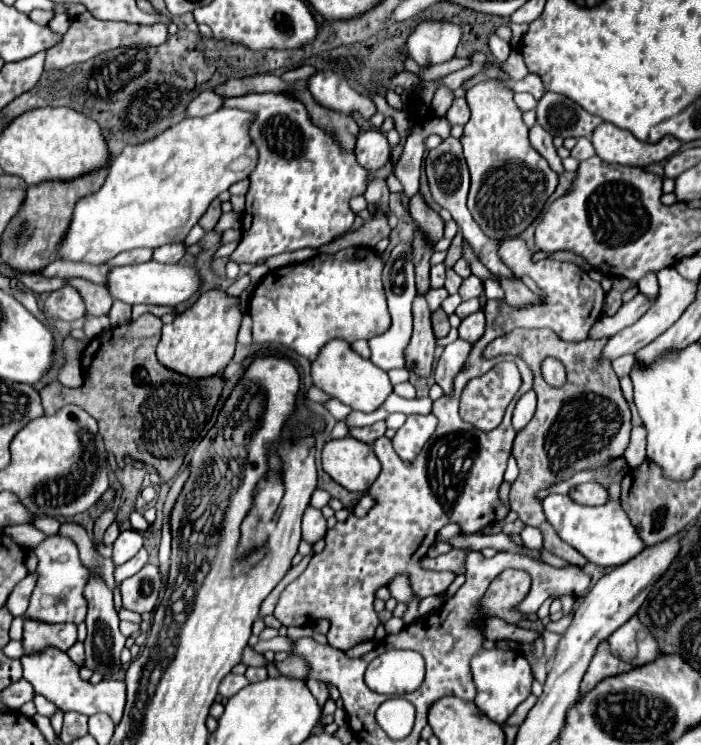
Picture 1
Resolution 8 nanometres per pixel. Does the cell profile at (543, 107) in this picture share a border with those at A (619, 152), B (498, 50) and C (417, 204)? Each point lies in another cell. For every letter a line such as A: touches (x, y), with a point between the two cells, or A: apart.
A: touches (595, 128)
B: apart
C: apart

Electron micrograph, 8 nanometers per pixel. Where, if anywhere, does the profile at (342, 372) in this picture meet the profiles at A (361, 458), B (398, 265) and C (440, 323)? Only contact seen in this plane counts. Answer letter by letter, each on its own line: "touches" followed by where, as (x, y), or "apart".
A: apart
B: touches (377, 365)
C: apart

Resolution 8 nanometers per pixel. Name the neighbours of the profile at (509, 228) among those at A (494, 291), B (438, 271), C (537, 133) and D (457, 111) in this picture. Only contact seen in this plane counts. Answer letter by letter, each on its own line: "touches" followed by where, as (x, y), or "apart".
A: apart
B: apart
C: touches (540, 154)
D: touches (469, 110)

